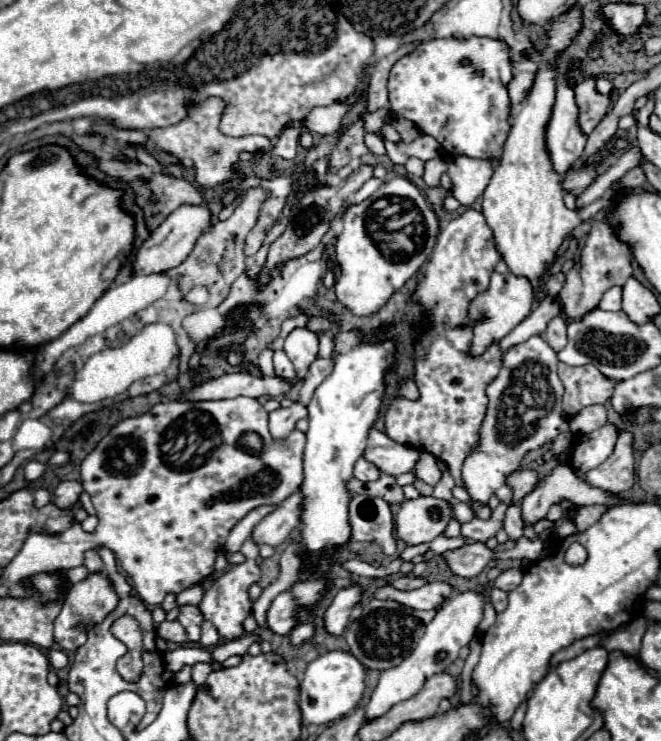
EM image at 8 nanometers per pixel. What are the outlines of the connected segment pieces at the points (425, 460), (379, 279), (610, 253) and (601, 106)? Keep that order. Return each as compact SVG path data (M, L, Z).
M421 451L421 457L419 457L419 467L415 469L415 475L425 481L427 485L435 487L441 479L441 471L437 467L437 459L431 455L431 453L425 453Z
M397 177L397 179L391 179L391 181L383 183L379 191L387 191L387 195L393 195L393 197L411 199L415 203L415 207L419 209L421 223L419 223L419 231L415 231L413 237L401 235L403 239L399 241L399 235L393 235L393 243L391 243L391 239L387 239L385 245L381 245L365 229L365 211L379 197L373 195L373 197L369 197L367 201L359 203L359 205L351 205L345 211L345 215L343 215L343 233L337 237L337 245L335 245L335 249L337 249L337 267L339 267L337 281L335 281L335 293L337 293L337 301L343 303L343 307L351 309L355 315L361 315L361 317L375 315L391 299L391 295L395 291L399 291L419 271L419 267L429 259L429 255L435 247L437 233L439 233L437 215L425 203L425 197L421 195L421 191L411 181L407 181L403 177Z
M607 221L593 223L591 233L587 235L587 241L581 249L581 259L577 265L567 273L567 281L563 289L559 291L563 299L563 315L571 321L581 321L585 315L589 315L597 305L603 293L615 285L623 285L631 277L631 247L627 247L623 241L617 239L611 225Z
M593 77L583 79L575 87L575 99L579 105L579 125L581 125L583 133L591 133L593 127L605 117L607 109L613 103L611 95L603 95L595 89Z

